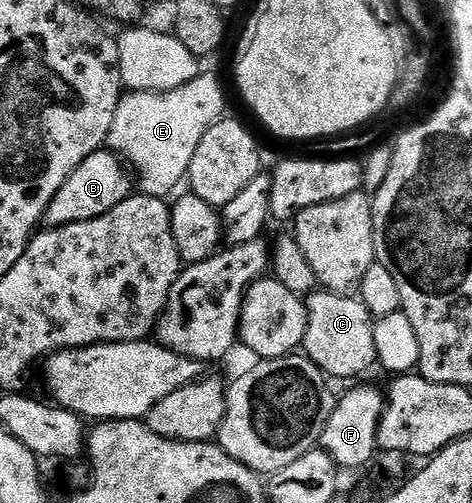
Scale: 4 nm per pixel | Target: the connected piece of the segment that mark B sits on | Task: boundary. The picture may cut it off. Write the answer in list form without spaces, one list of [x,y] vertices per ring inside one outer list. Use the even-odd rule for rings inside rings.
[[[108,149],[96,151],[79,165],[79,169],[75,169],[75,173],[71,173],[71,177],[67,177],[67,181],[63,181],[63,189],[51,197],[51,205],[47,205],[45,210],[44,226],[62,227],[75,221],[91,221],[95,217],[103,217],[103,213],[111,213],[115,205],[129,198],[134,191],[135,183],[126,164]]]

